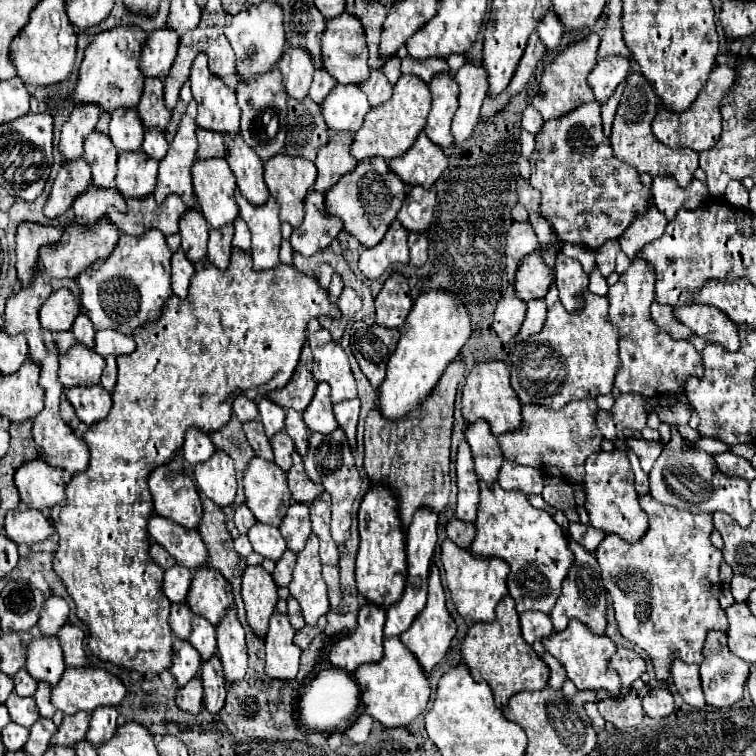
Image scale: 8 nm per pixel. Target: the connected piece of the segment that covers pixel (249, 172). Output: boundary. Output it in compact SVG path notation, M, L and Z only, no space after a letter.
M240 134L224 136L226 142L226 162L230 164L234 176L236 176L236 184L238 190L242 192L242 196L254 204L254 206L262 206L266 204L268 188L264 184L264 164L262 160L254 154L254 150L250 150L250 146L246 146L246 142L242 140Z

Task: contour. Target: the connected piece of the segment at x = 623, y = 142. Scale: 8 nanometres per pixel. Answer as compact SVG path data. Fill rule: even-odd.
M634 72L624 88L616 118L614 118L614 126L612 126L612 134L610 134L610 144L614 150L614 156L622 162L628 162L630 166L634 166L640 174L650 174L654 176L672 176L676 178L678 186L688 186L692 180L694 170L698 168L698 154L694 150L688 148L680 148L680 150L672 150L668 146L664 146L662 142L658 142L652 134L652 120L658 112L658 96L654 94L654 88L646 82L646 78L642 78L640 72Z

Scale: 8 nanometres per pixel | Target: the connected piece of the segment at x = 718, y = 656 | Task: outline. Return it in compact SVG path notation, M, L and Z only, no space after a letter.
M712 632L706 638L702 654L700 680L706 702L714 708L736 704L744 694L750 664L728 650L724 632Z

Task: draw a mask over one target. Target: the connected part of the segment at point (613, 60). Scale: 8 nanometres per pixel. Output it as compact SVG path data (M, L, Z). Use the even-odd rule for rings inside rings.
M610 56L596 64L592 74L588 76L588 84L600 104L604 104L612 96L616 86L624 82L628 68L630 68L630 62L622 56Z

